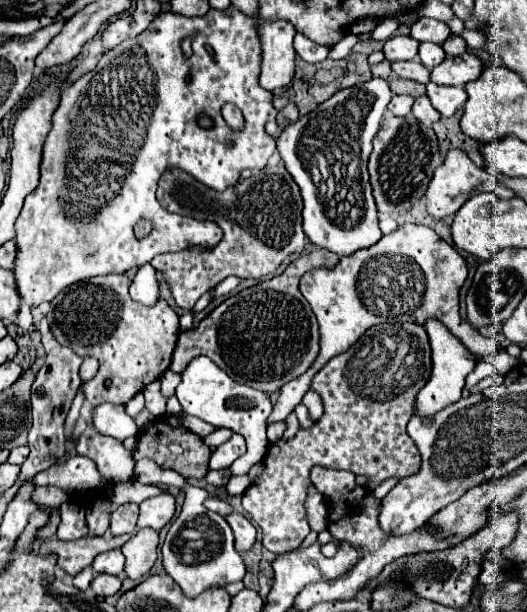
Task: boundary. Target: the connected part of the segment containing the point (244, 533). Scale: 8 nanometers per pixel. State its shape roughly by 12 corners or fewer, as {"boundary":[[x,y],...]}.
{"boundary":[[239,512],[225,516],[233,530],[235,550],[255,544],[253,524]]}

